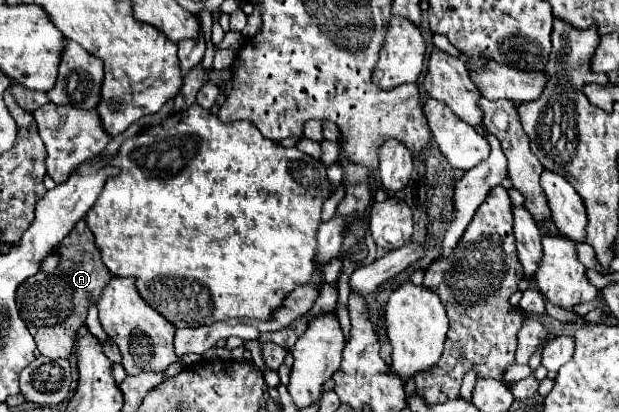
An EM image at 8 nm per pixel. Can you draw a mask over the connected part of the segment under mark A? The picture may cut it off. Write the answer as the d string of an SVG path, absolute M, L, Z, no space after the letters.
M85 220L73 228L71 236L63 240L59 250L59 264L53 272L39 272L25 280L17 290L17 308L37 342L37 350L51 360L69 358L73 354L75 336L77 330L85 326L89 306L99 302L103 288L111 280L111 274L101 262L93 234L89 232Z

